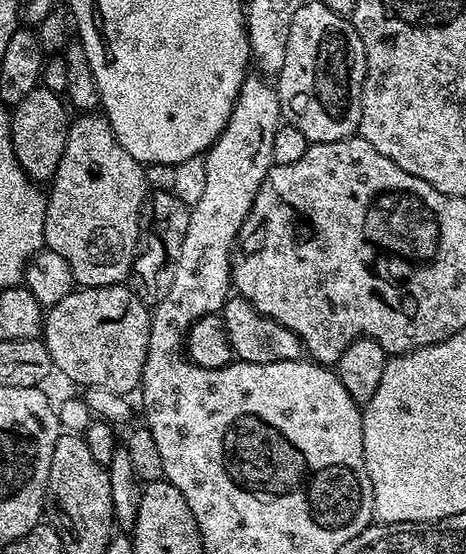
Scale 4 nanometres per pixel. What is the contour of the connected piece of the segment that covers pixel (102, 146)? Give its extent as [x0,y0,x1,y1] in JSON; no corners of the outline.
[43,112,150,288]

